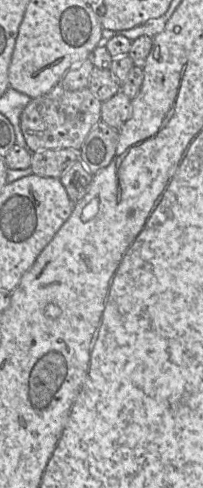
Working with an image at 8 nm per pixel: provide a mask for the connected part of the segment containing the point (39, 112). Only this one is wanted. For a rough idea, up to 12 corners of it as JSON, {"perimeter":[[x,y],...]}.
{"perimeter":[[57,86],[32,99],[20,127],[32,153],[79,151],[102,102]]}

